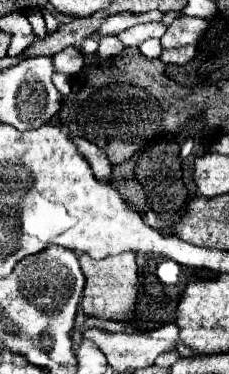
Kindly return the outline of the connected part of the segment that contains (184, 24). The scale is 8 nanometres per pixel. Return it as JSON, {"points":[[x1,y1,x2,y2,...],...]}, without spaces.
{"points":[[179,16,169,26,169,30,165,32,165,36,161,38,161,46,163,46,163,50,169,50,169,48,181,48,181,46,197,44,199,38,203,36,203,32,207,30,207,26,209,26,207,20]]}

